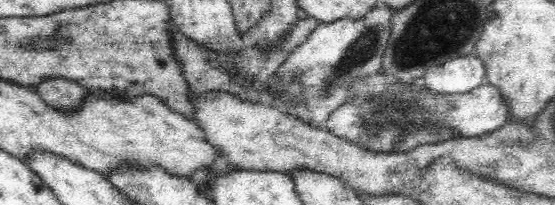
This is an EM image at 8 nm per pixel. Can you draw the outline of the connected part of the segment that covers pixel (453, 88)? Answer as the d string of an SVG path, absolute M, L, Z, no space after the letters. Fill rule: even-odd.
M476 51L445 61L430 69L421 81L435 94L446 96L469 93L486 83L487 70Z

